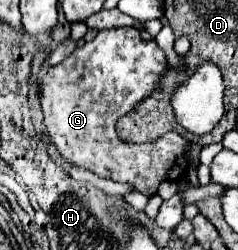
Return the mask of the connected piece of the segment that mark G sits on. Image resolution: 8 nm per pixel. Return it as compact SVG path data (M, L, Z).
M133 27L99 31L93 41L79 45L65 61L61 61L55 67L49 67L41 79L41 85L45 87L45 89L41 89L41 107L43 107L45 123L51 123L51 137L53 137L53 143L59 145L61 155L67 157L69 163L85 167L99 177L127 183L147 197L157 193L157 187L161 181L181 179L189 165L187 163L189 141L183 139L179 133L167 133L167 135L159 137L157 141L143 143L143 145L133 145L133 143L121 141L115 133L117 119L127 115L129 111L133 111L135 103L141 103L143 99L147 99L147 95L153 95L153 91L159 89L161 79L167 73L167 69L169 69L167 57L157 47L157 43L143 41L139 31Z

